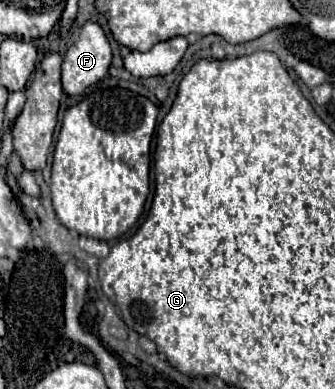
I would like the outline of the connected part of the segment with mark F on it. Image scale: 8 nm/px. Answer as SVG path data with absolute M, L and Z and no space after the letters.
M85 23L79 39L67 47L61 79L63 91L71 97L83 95L83 91L99 83L111 65L111 47L105 31L97 23Z

